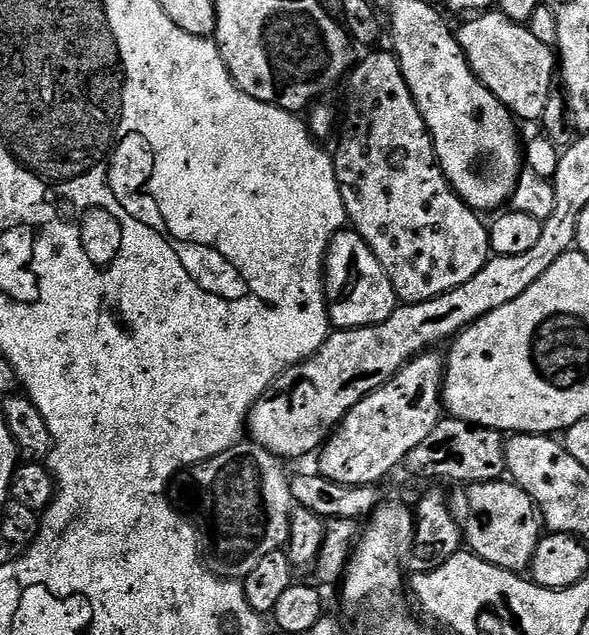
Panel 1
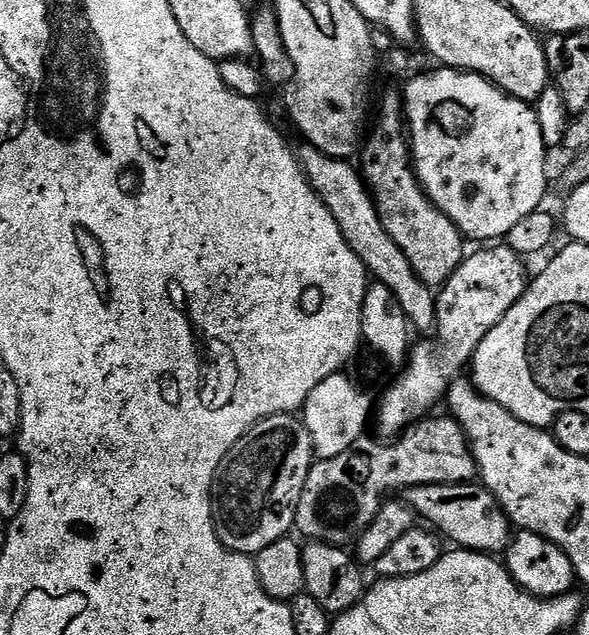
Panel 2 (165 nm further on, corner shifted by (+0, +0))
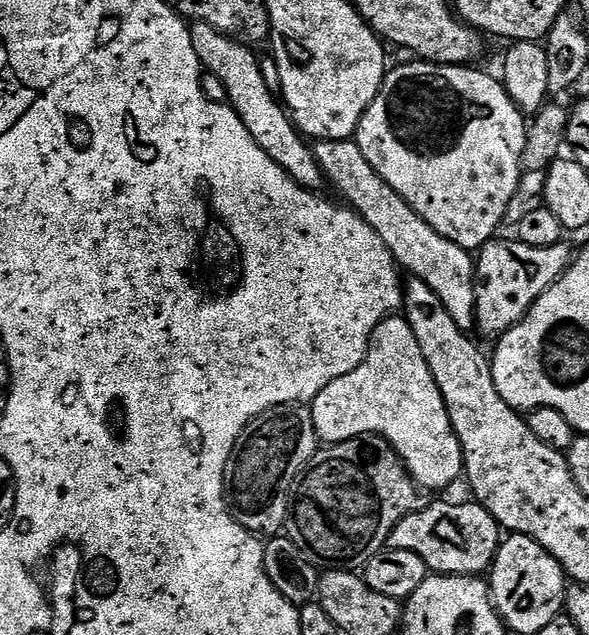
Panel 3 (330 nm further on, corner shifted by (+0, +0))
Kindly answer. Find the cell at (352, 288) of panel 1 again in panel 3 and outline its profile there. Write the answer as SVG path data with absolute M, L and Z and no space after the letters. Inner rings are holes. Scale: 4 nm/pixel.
M403 315L387 316L369 338L364 361L350 370L350 374L334 378L326 390L314 397L310 407L317 437L325 445L341 444L359 436L381 436L390 442L408 469L408 475L421 489L448 488L464 476L464 451L454 434L446 402L442 402L438 382L434 382L434 374L430 374L430 366L426 366L426 357L418 346L418 338L414 338L414 330L410 330L410 322Z

